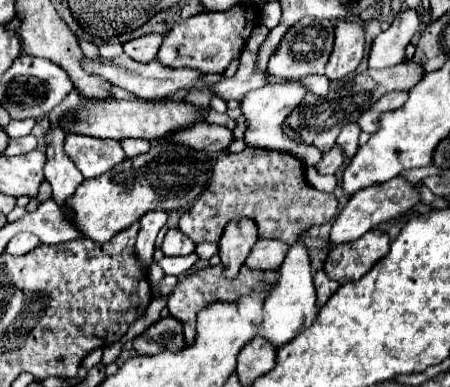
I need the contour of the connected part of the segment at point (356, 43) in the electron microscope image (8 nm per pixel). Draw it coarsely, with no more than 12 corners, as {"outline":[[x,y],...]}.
{"outline":[[335,23],[335,47],[325,75],[335,81],[363,59],[365,27]]}

